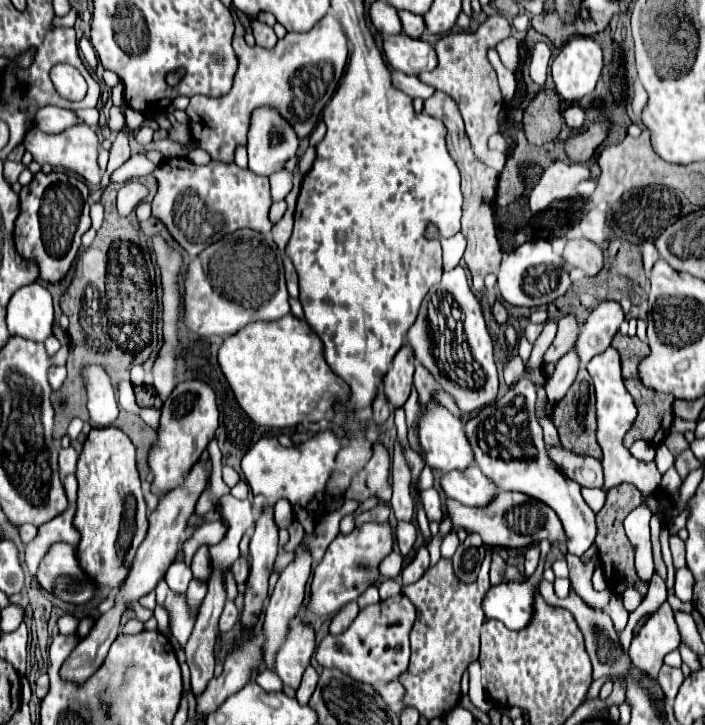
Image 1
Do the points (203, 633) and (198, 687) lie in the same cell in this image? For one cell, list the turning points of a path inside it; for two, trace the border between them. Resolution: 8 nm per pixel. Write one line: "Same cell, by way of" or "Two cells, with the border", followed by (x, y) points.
Same cell, by way of (202, 681)

